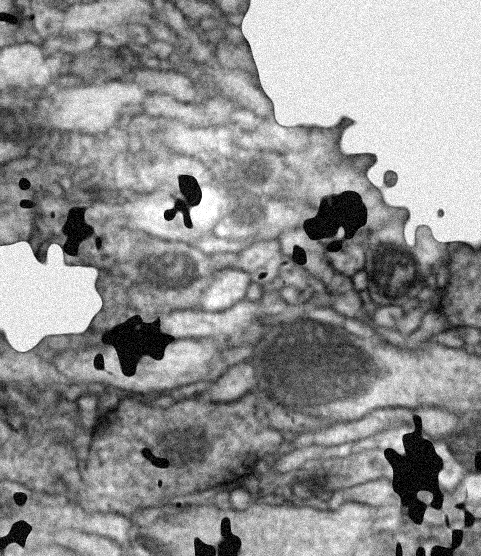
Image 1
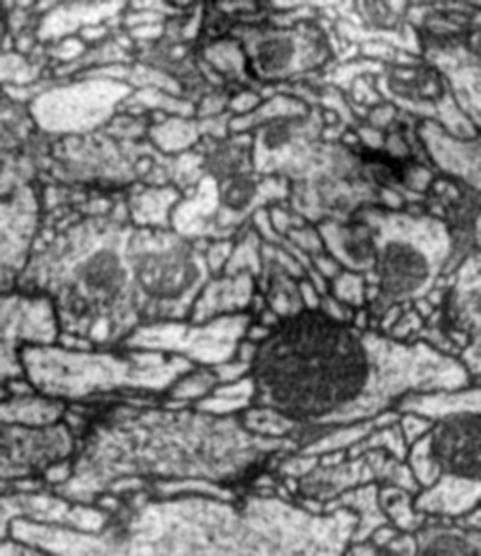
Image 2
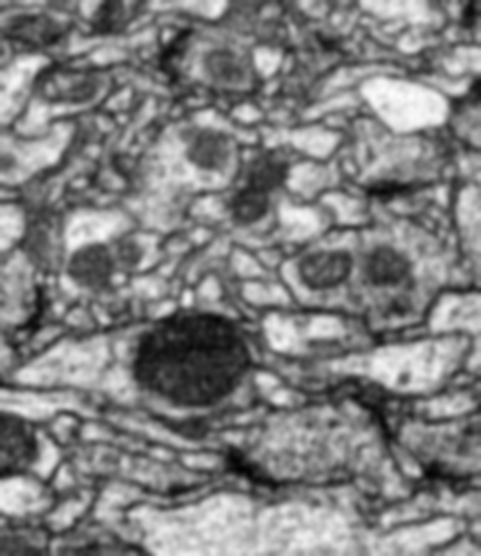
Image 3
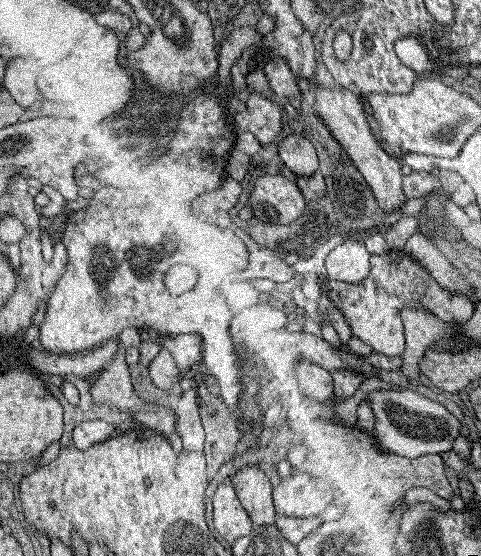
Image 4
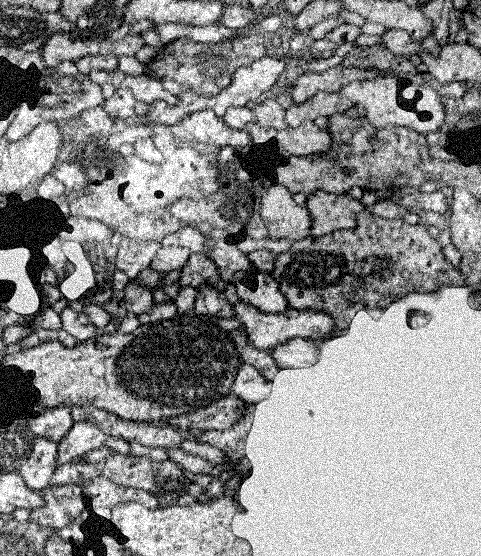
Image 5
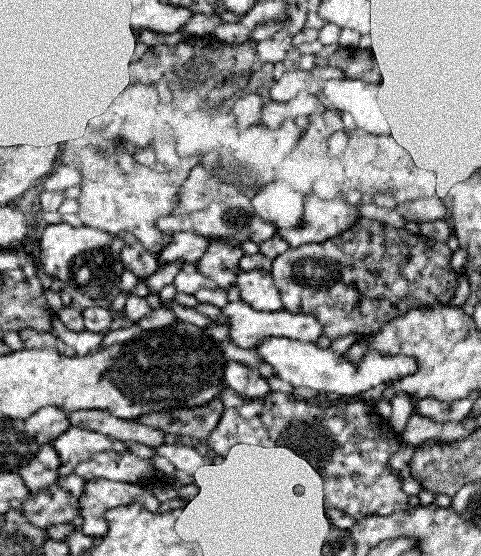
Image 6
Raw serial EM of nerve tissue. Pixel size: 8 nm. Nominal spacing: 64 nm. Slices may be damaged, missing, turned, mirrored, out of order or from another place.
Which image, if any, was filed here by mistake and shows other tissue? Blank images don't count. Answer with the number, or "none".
4

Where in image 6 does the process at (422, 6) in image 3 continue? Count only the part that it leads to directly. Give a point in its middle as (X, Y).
(349, 11)

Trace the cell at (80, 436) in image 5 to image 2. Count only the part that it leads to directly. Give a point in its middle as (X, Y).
(391, 437)

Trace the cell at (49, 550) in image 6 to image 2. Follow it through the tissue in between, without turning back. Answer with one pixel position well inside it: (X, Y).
(405, 546)

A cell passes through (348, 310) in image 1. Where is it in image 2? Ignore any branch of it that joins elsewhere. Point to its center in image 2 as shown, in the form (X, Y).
(350, 289)

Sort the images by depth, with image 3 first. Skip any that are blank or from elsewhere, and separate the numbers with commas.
3, 2, 5, 1, 6

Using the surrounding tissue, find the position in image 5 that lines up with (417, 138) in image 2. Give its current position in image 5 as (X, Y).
(71, 139)

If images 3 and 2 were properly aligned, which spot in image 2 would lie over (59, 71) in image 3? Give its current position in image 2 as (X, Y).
(417, 66)

